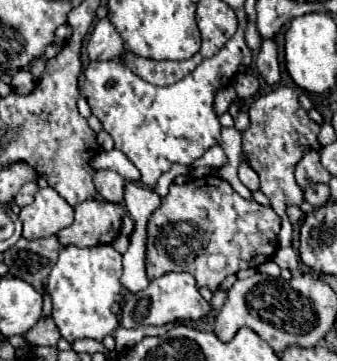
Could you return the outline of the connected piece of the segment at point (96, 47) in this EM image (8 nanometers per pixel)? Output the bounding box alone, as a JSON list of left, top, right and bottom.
[87,18,123,60]

